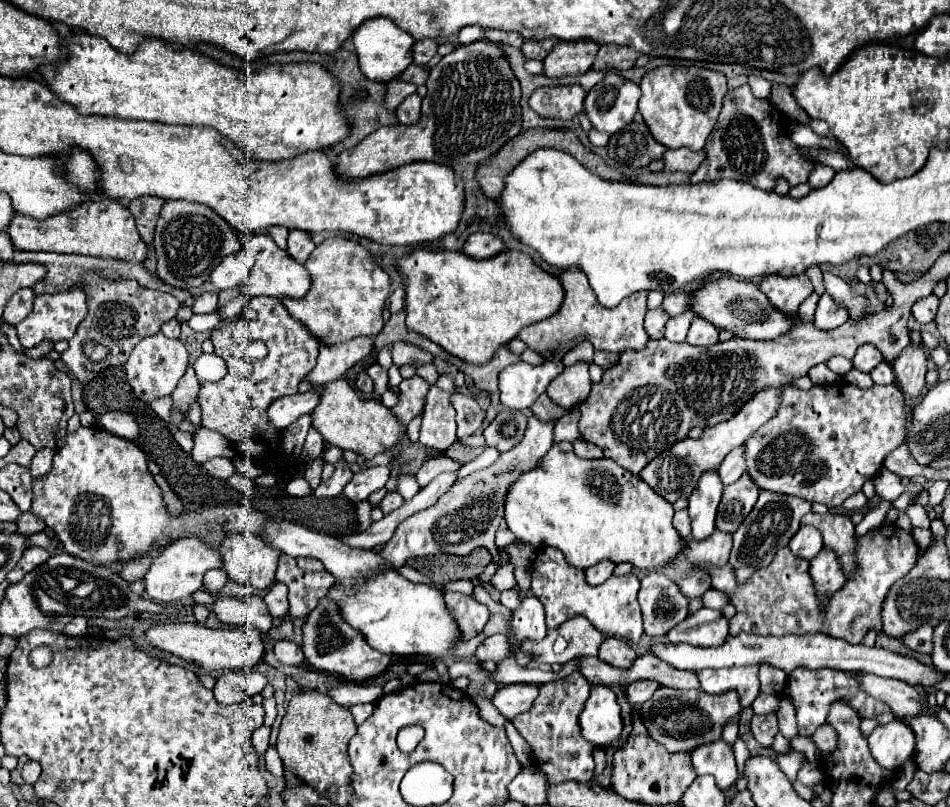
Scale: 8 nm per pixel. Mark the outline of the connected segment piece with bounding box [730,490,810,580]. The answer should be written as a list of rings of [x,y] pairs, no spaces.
[[[760,490],[760,498],[752,512],[746,516],[746,520],[740,524],[740,528],[732,534],[734,536],[734,548],[730,556],[730,564],[736,570],[738,580],[748,580],[758,568],[766,568],[772,562],[772,556],[788,546],[790,538],[800,528],[800,520],[804,514],[810,512],[810,502],[802,500],[798,496],[786,496],[778,492]]]

